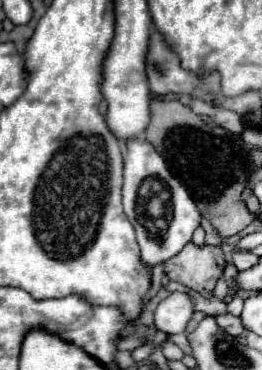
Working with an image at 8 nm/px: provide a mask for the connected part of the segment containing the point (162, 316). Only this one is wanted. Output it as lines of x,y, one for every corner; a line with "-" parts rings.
173,292
159,302
155,310
155,326
167,334
181,334
195,314
193,300
183,292

